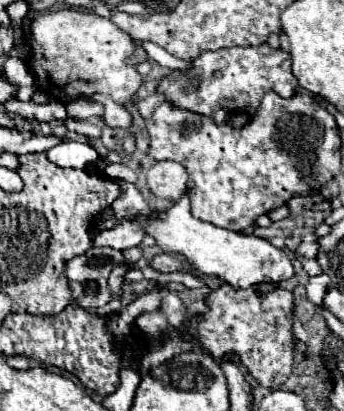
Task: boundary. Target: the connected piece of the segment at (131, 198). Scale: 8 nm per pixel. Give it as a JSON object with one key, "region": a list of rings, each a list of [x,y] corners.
{"region":[[[116,179],[116,183],[122,189],[122,195],[112,203],[112,209],[116,211],[118,219],[128,219],[132,215],[148,213],[150,211],[146,201],[142,199],[142,195],[140,195],[140,191],[136,189],[134,183],[126,183],[126,181],[120,181],[120,179]]]}

